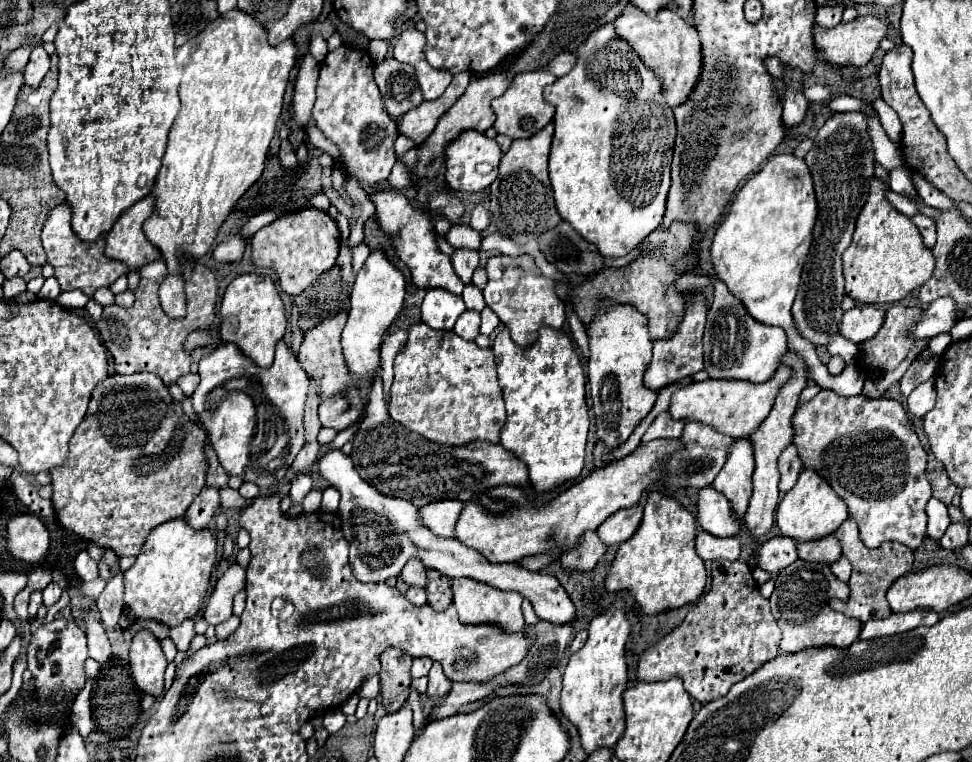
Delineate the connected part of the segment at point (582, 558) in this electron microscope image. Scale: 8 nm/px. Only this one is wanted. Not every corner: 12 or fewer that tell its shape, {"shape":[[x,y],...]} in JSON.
{"shape":[[596,531],[562,559],[566,571],[592,571],[606,545]]}

